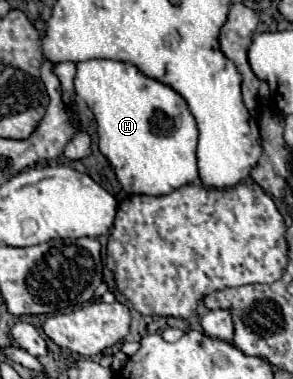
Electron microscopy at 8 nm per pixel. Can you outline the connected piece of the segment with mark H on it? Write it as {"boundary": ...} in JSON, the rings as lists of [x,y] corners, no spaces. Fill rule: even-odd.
{"boundary":[[[118,60],[78,62],[76,96],[88,104],[98,124],[98,148],[130,194],[162,196],[198,180],[198,128],[186,100],[168,84]]]}

